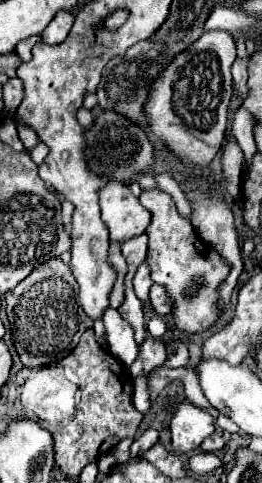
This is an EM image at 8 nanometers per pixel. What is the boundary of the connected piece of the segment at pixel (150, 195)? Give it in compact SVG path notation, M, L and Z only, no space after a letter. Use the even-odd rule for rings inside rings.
M151 190L143 192L139 200L151 212L151 224L147 228L147 262L151 266L151 278L155 284L161 284L165 288L173 302L175 328L189 334L203 334L221 318L221 310L217 308L217 290L229 276L231 264L217 252L205 250L205 244L197 238L189 220L179 216L169 194Z

